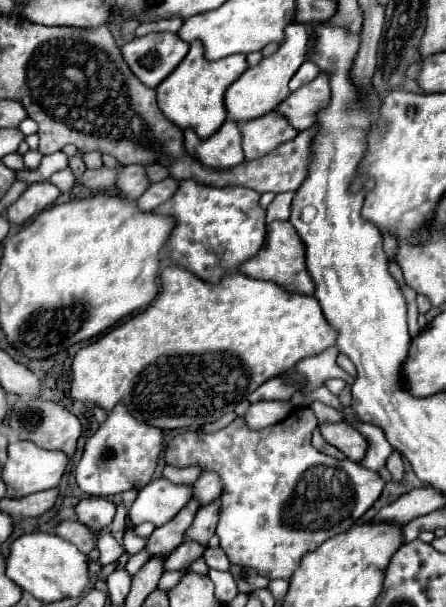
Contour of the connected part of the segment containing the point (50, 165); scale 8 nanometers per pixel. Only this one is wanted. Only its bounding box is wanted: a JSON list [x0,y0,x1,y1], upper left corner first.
[16,151,68,183]

